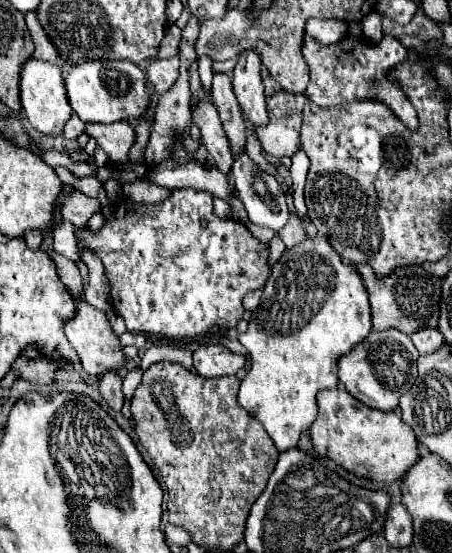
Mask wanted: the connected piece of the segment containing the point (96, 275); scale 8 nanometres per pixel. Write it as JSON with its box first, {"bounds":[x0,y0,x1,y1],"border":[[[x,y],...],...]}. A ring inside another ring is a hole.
{"bounds":[83,251,111,311],"border":[[[91,251],[83,253],[83,263],[87,265],[89,275],[89,285],[83,293],[83,299],[101,311],[107,311],[111,303],[109,303],[109,283],[103,275],[103,265]]]}

